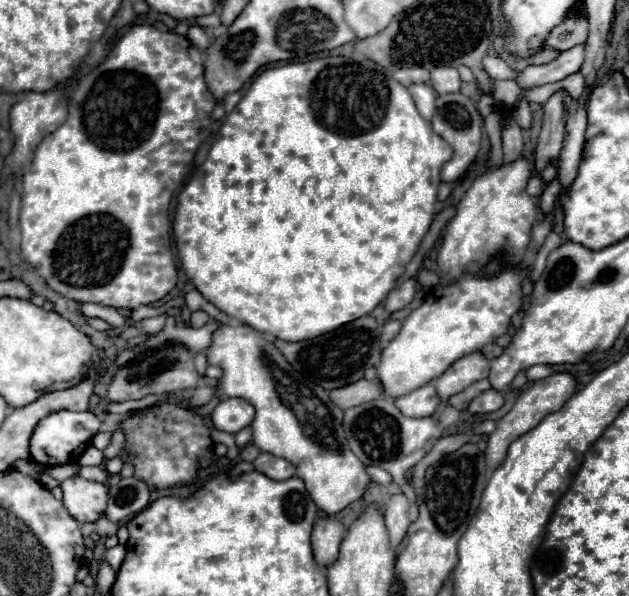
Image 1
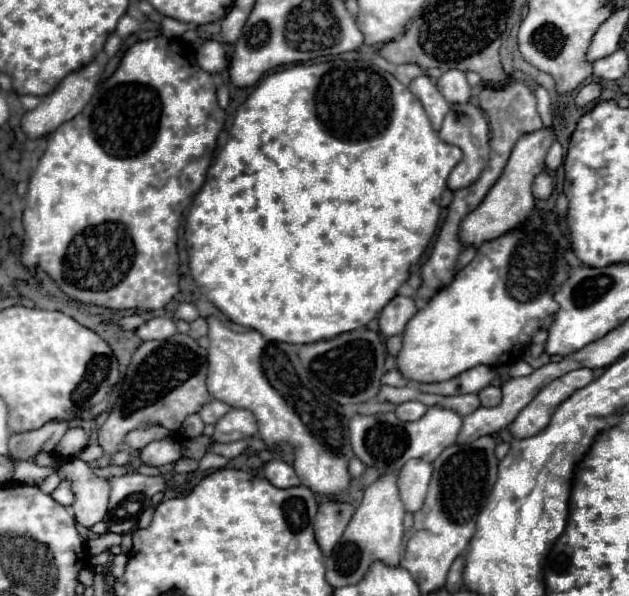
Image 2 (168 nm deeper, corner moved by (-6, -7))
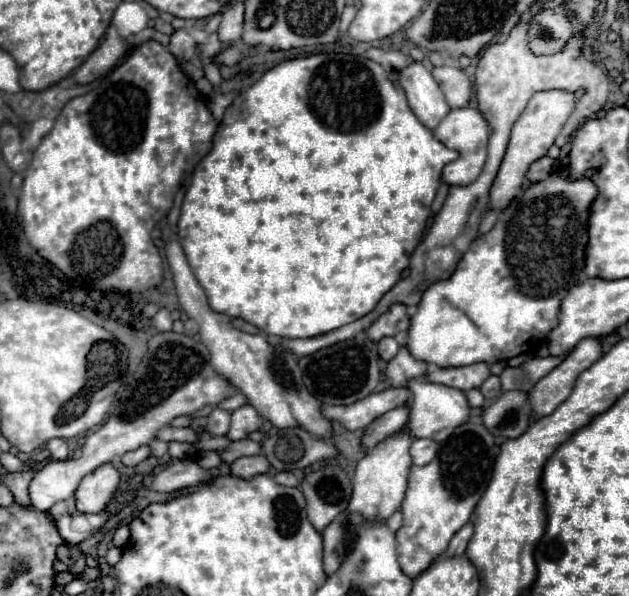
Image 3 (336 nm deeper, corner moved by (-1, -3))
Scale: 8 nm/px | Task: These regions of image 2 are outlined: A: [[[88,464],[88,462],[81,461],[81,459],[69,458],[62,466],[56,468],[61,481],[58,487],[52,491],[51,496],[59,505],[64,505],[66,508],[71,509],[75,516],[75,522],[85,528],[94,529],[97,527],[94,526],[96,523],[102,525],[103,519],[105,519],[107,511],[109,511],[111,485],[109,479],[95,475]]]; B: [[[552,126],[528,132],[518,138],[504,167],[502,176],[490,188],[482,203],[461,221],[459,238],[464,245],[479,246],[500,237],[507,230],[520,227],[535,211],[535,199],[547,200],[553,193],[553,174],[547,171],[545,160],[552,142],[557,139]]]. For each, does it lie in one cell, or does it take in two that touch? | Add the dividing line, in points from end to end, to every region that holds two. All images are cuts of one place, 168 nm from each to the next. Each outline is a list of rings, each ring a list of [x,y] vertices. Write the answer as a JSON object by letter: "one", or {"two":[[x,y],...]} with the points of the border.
{"A":{"two":[[61,479],[66,478],[70,482],[74,496],[70,507]]},"B":{"two":[[546,170],[542,170],[532,180],[530,190],[535,198]]}}

